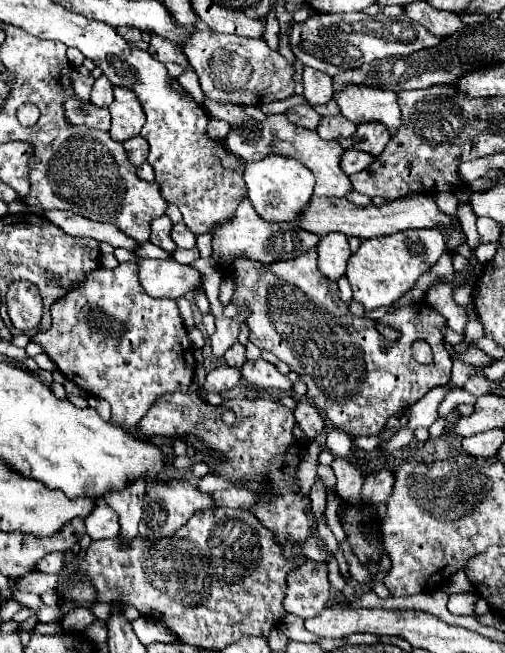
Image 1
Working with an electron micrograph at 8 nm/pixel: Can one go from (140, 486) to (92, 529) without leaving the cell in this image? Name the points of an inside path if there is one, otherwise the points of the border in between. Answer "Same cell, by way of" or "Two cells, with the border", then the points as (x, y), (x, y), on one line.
Two cells, with the border (104, 499), (118, 514), (120, 535)

